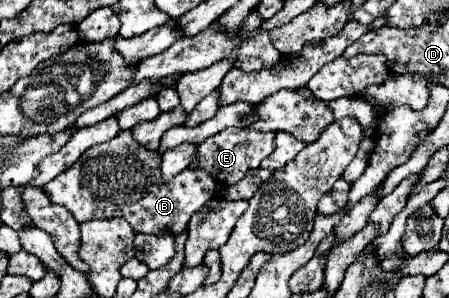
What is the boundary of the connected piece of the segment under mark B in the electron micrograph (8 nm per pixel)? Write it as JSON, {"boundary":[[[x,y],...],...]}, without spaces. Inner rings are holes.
{"boundary":[[[120,131],[112,141],[90,147],[68,171],[64,171],[56,179],[52,179],[48,183],[48,187],[44,187],[44,191],[52,203],[64,205],[76,217],[78,223],[84,223],[88,219],[124,217],[130,223],[130,227],[134,229],[134,233],[146,233],[146,235],[162,235],[164,231],[168,231],[170,235],[182,233],[188,227],[192,213],[198,211],[200,207],[204,207],[214,197],[216,181],[204,171],[184,169],[180,175],[174,175],[170,181],[164,183],[158,165],[144,165],[136,171],[136,153],[148,153],[148,149],[144,149],[140,143],[136,143],[136,139],[132,137],[130,131]]]}

